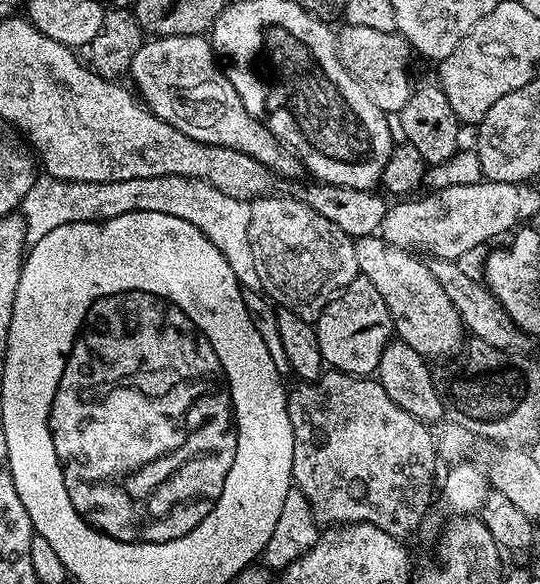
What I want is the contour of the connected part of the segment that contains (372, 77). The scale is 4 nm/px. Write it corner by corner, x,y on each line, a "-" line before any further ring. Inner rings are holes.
343,25
336,36
338,55
354,79
368,91
370,99
386,113
398,113
410,99
412,81
408,78
408,62
412,47
398,32
384,33
372,28

